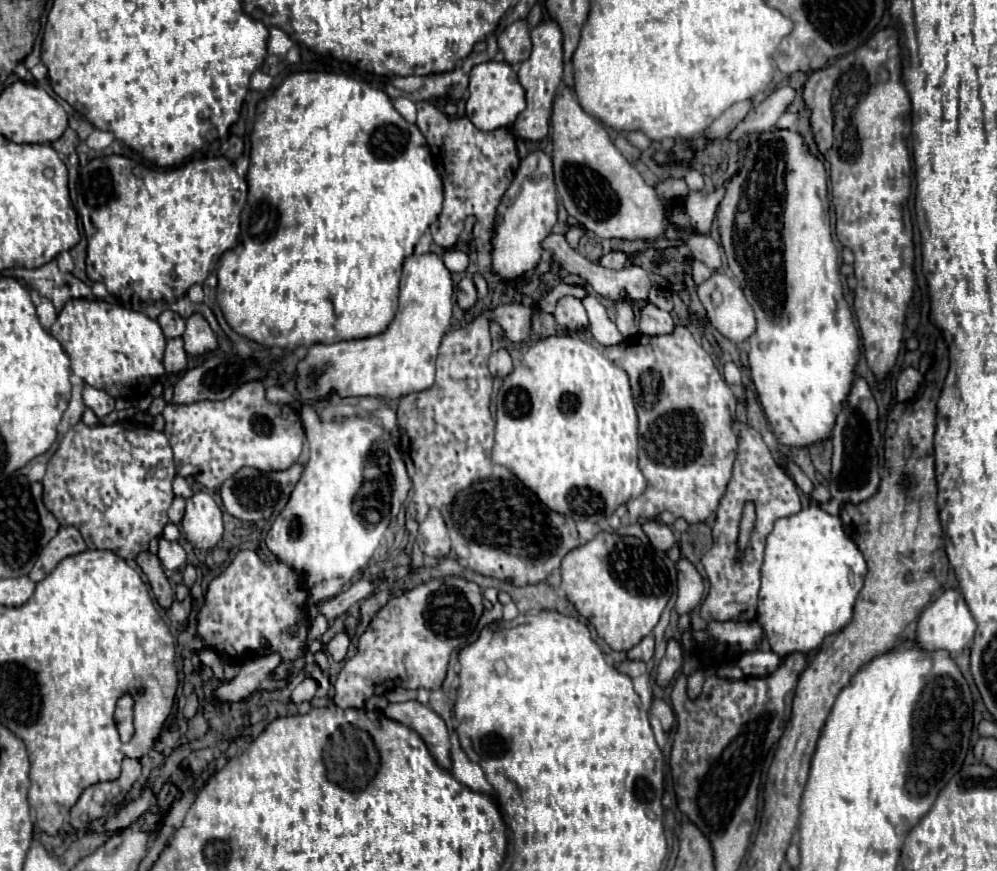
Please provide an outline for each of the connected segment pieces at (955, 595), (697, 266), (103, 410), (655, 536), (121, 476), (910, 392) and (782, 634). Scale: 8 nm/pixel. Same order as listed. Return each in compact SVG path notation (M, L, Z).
M946 590L940 598L936 598L918 618L918 628L916 628L916 636L914 642L918 644L918 648L926 650L926 652L936 652L936 650L946 650L952 658L956 658L966 644L972 642L976 632L976 622L960 594L960 590Z
M696 260L694 266L692 266L692 270L690 270L690 274L692 274L694 282L704 282L704 280L708 280L708 276L712 276L712 270L708 266L704 266L702 262Z
M84 386L84 404L92 408L98 418L104 418L114 410L114 398L108 396L104 390L92 386Z
M652 520L652 522L642 524L642 530L648 534L648 538L650 538L652 546L654 546L654 548L658 548L658 550L668 552L668 550L676 544L676 538L674 538L674 534L672 534L670 526L666 526L666 524L658 522L658 520Z
M78 422L64 434L56 454L48 460L48 470L42 478L44 504L56 516L60 526L78 528L90 550L110 550L124 560L134 560L140 552L148 550L148 542L168 524L168 508L174 500L174 476L172 446L164 432L138 424L90 428Z
M906 368L896 382L896 398L898 402L910 400L914 394L917 394L920 385L924 382L924 375L920 374L914 368Z
M810 502L810 506L800 510L798 514L780 518L766 540L762 564L762 588L758 594L758 618L756 618L756 622L764 630L764 636L768 638L772 652L776 652L778 656L788 656L794 652L808 654L820 648L828 636L848 626L852 620L856 596L864 586L864 572L866 562L856 544L846 536L842 520L838 516L830 516L818 504Z

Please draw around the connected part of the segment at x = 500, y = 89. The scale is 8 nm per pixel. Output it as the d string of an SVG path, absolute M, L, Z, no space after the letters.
M482 62L470 72L470 96L466 102L466 116L480 130L496 130L496 128L514 128L516 118L526 108L526 92L518 82L516 70L508 62Z

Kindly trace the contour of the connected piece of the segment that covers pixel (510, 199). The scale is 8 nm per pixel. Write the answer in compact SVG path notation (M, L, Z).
M536 150L522 158L520 168L510 188L506 190L502 204L498 206L496 236L492 238L494 272L508 280L534 268L542 254L540 242L552 230L556 220L558 216L556 216L556 186L552 176L552 156L546 154L544 150Z

